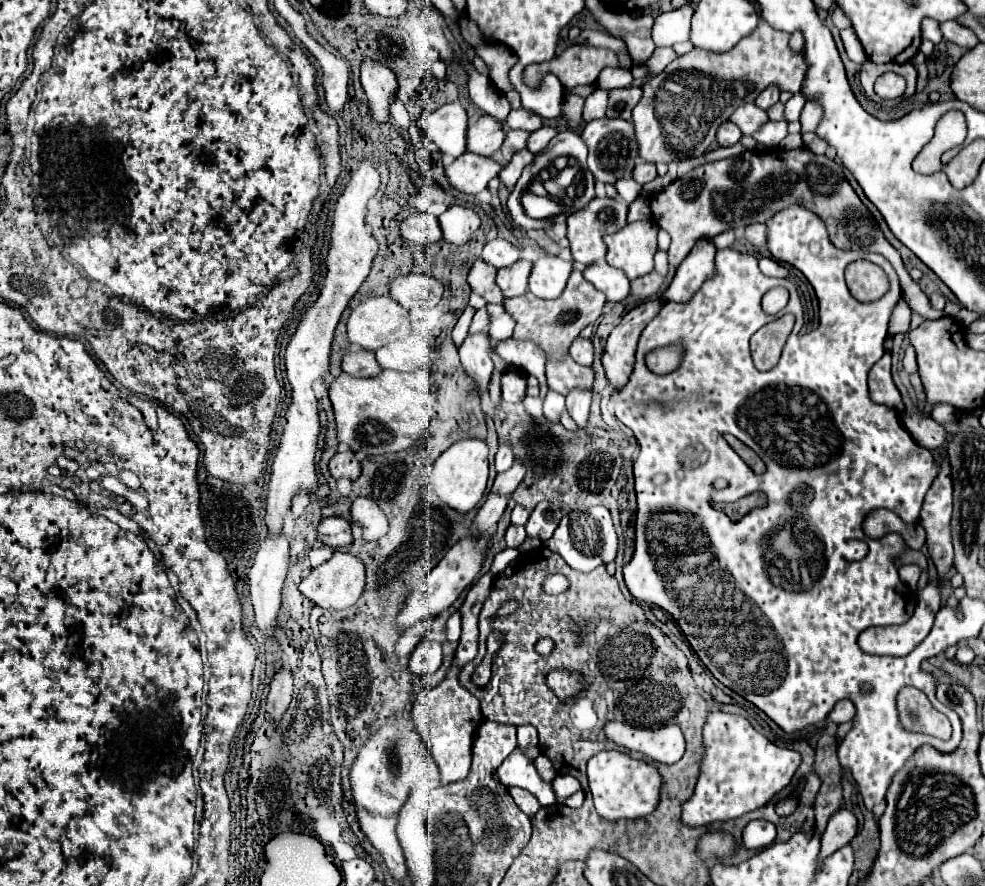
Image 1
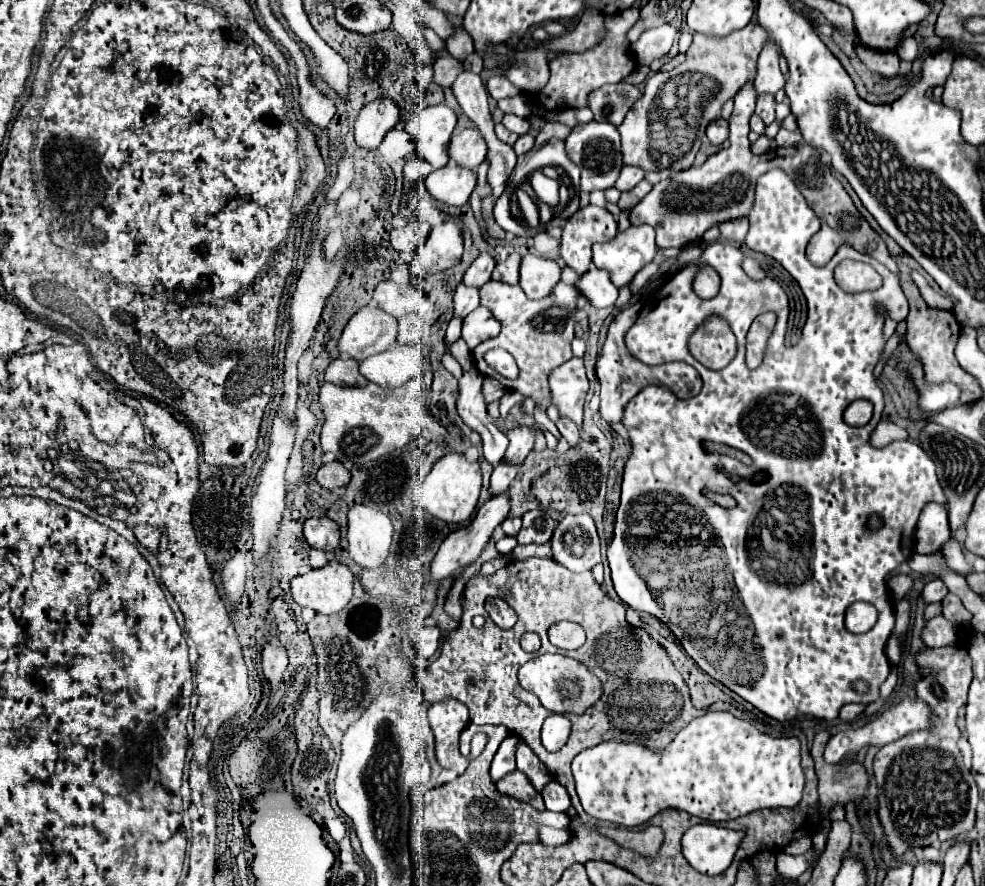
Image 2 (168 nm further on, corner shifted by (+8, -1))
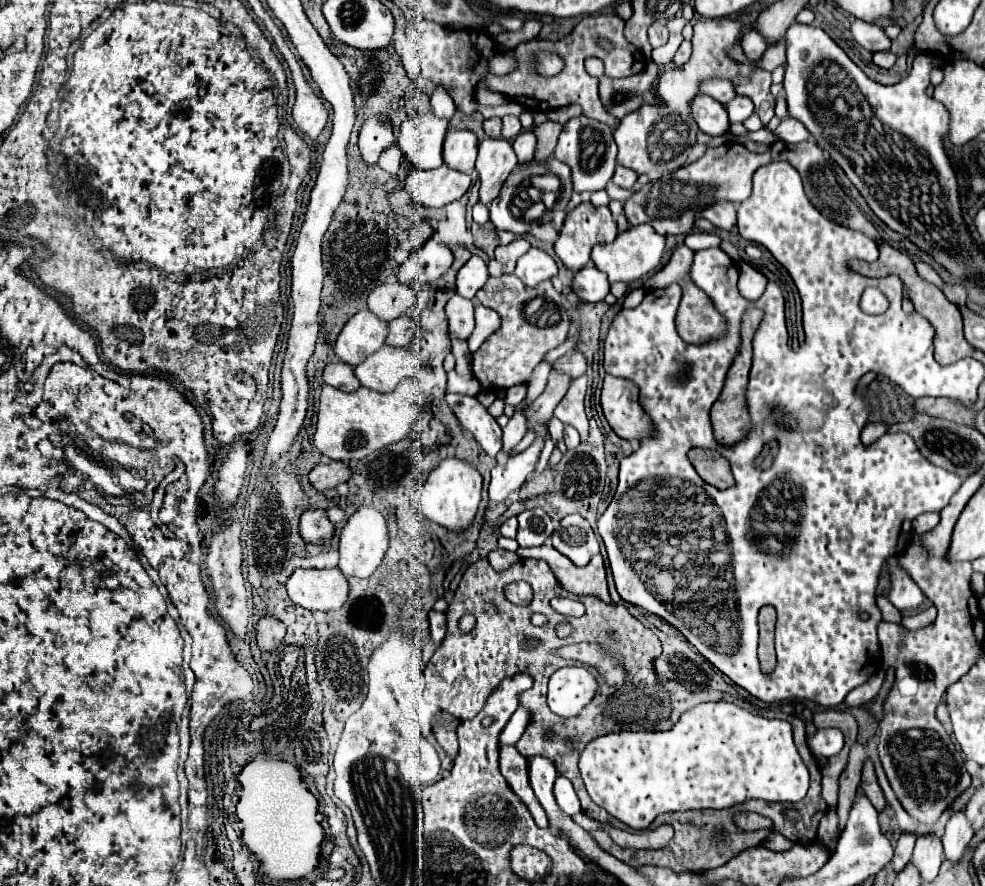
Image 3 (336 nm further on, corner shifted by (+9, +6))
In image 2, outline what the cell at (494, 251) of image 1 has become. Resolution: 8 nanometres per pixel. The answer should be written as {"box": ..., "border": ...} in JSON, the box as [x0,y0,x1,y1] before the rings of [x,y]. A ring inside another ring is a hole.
{"box":[464,253,494,287],"border":[[[480,253],[474,263],[468,267],[468,271],[464,273],[464,283],[470,287],[482,287],[484,283],[490,281],[490,275],[494,271],[494,259],[490,253]]]}

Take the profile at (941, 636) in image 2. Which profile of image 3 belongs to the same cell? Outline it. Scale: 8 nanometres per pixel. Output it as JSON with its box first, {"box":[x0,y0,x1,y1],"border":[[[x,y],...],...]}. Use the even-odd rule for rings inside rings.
{"box":[903,606,937,630],"border":[[[931,606],[929,610],[925,610],[925,612],[917,614],[917,616],[903,618],[903,626],[905,626],[907,630],[921,630],[921,628],[933,624],[935,618],[937,618],[937,610],[935,610],[935,606]]]}

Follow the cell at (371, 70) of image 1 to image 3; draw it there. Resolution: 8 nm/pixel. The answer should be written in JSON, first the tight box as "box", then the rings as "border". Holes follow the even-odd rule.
{"box":[359,118,395,164],"border":[[[369,118],[359,132],[359,150],[367,164],[375,164],[379,154],[395,142],[393,126],[379,118]]]}

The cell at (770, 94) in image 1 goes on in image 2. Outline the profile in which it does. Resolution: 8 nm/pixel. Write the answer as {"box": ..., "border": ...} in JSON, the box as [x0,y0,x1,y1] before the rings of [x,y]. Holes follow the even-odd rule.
{"box":[754,37,786,93],"border":[[[770,37],[764,43],[764,49],[760,51],[758,57],[758,75],[754,79],[756,93],[776,93],[778,89],[784,87],[786,79],[780,73],[778,59],[780,59],[780,47]]]}

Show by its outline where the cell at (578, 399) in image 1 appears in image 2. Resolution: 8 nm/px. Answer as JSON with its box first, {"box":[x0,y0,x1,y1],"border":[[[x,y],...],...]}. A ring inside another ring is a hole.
{"box":[556,419,578,447],"border":[[[560,419],[558,423],[556,423],[556,427],[558,427],[558,431],[562,433],[562,437],[568,441],[568,445],[570,447],[574,447],[574,445],[578,445],[578,427],[570,421],[570,419]]]}

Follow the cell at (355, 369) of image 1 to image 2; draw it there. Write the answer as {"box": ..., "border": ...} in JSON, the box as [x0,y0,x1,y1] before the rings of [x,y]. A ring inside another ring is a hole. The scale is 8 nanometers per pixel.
{"box":[326,357,368,387],"border":[[[338,357],[328,365],[326,381],[334,383],[334,385],[346,385],[346,387],[364,387],[368,383],[360,375],[358,363],[348,357]]]}

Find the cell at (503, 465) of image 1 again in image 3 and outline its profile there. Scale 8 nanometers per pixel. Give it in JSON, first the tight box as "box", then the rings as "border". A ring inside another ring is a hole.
{"box":[447,394,501,456],"border":[[[447,394],[447,404],[459,418],[461,426],[475,436],[481,448],[489,456],[497,456],[501,450],[501,428],[497,420],[481,406],[481,402],[467,394]]]}

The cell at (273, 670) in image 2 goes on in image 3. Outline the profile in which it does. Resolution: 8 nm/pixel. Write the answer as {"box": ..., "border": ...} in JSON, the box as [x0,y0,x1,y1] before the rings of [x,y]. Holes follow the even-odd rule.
{"box":[255,616,285,654],"border":[[[265,616],[255,626],[255,638],[257,638],[257,646],[261,648],[261,652],[265,654],[277,652],[277,648],[281,646],[285,638],[285,626],[279,620]]]}

